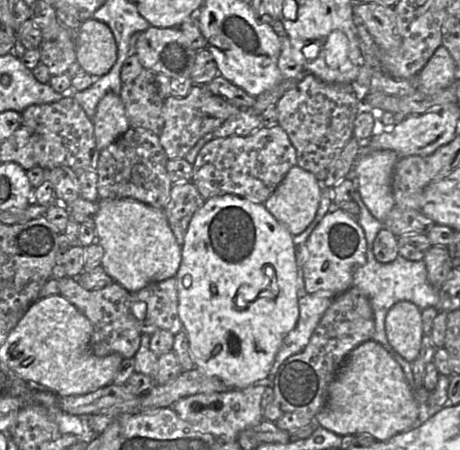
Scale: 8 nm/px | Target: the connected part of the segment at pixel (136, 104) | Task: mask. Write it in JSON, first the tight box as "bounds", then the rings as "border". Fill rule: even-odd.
{"bounds":[119,69,164,136],"border":[[[144,69],[132,82],[122,85],[119,94],[132,128],[144,128],[159,136],[164,127],[163,102],[155,74]]]}

